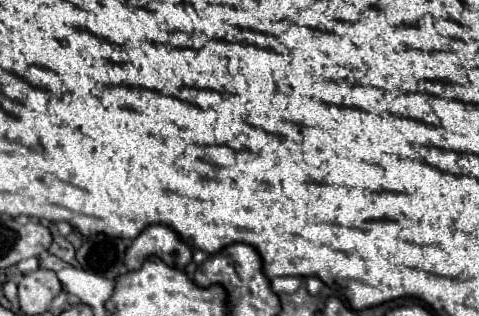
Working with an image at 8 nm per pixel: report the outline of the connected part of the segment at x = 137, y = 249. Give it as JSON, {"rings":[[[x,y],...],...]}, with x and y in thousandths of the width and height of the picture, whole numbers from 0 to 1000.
{"rings":[[[322,709],[280,753],[276,778],[263,791],[259,835],[267,854],[288,854],[309,810],[330,810],[351,842],[384,854],[401,823],[401,791],[376,747],[367,747],[367,734],[359,734],[359,722]]]}

